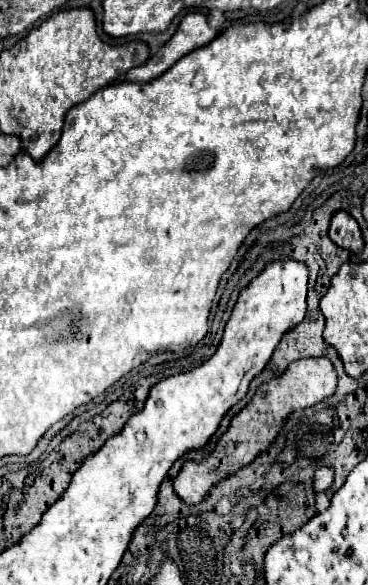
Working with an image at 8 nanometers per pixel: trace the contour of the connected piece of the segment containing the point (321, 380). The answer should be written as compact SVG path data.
M323 356L321 358L301 358L301 360L291 362L289 368L279 378L273 378L255 390L253 400L231 418L227 432L219 438L219 446L215 446L215 450L207 458L203 458L201 462L185 460L181 472L173 480L175 492L187 504L199 504L205 498L205 494L211 490L211 486L215 486L225 476L229 476L229 474L237 472L239 468L247 466L249 462L253 462L255 456L273 442L283 420L291 412L305 410L305 408L321 402L323 398L331 396L335 392L335 388L337 388L337 374L335 374L329 358L323 358Z

